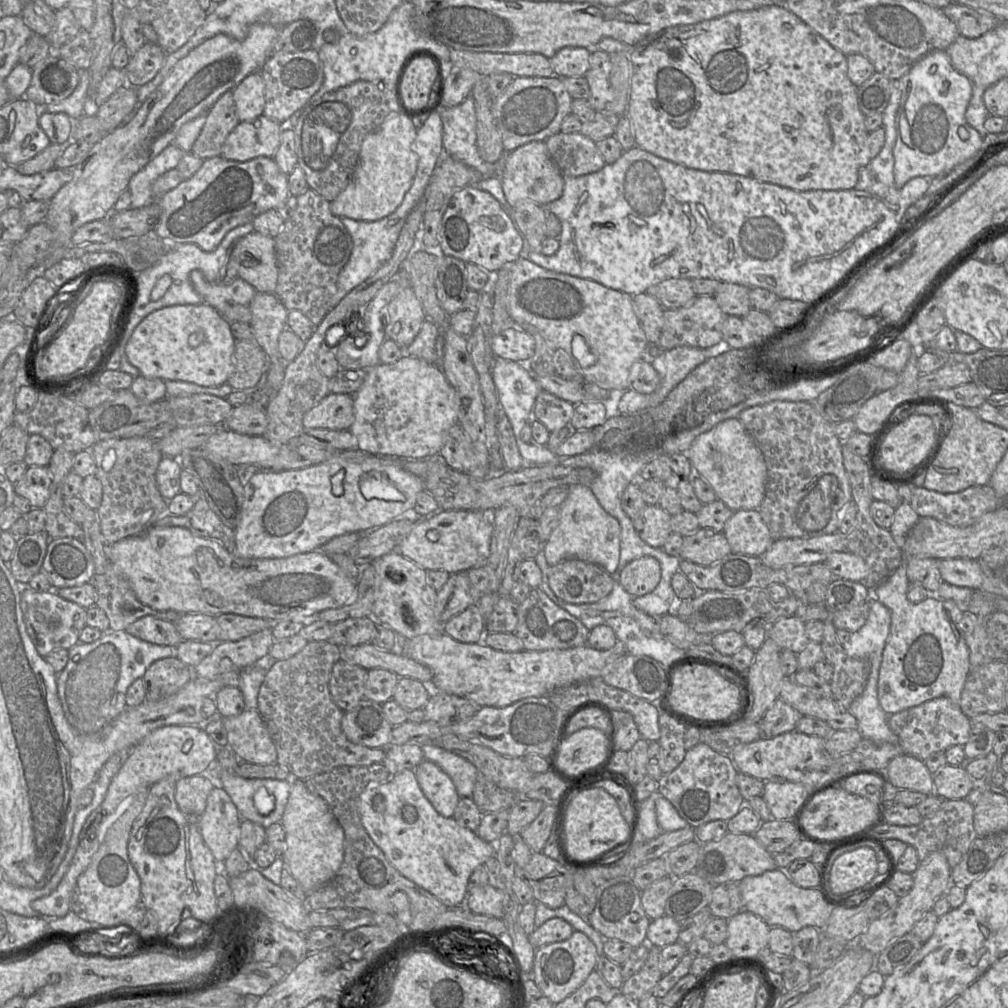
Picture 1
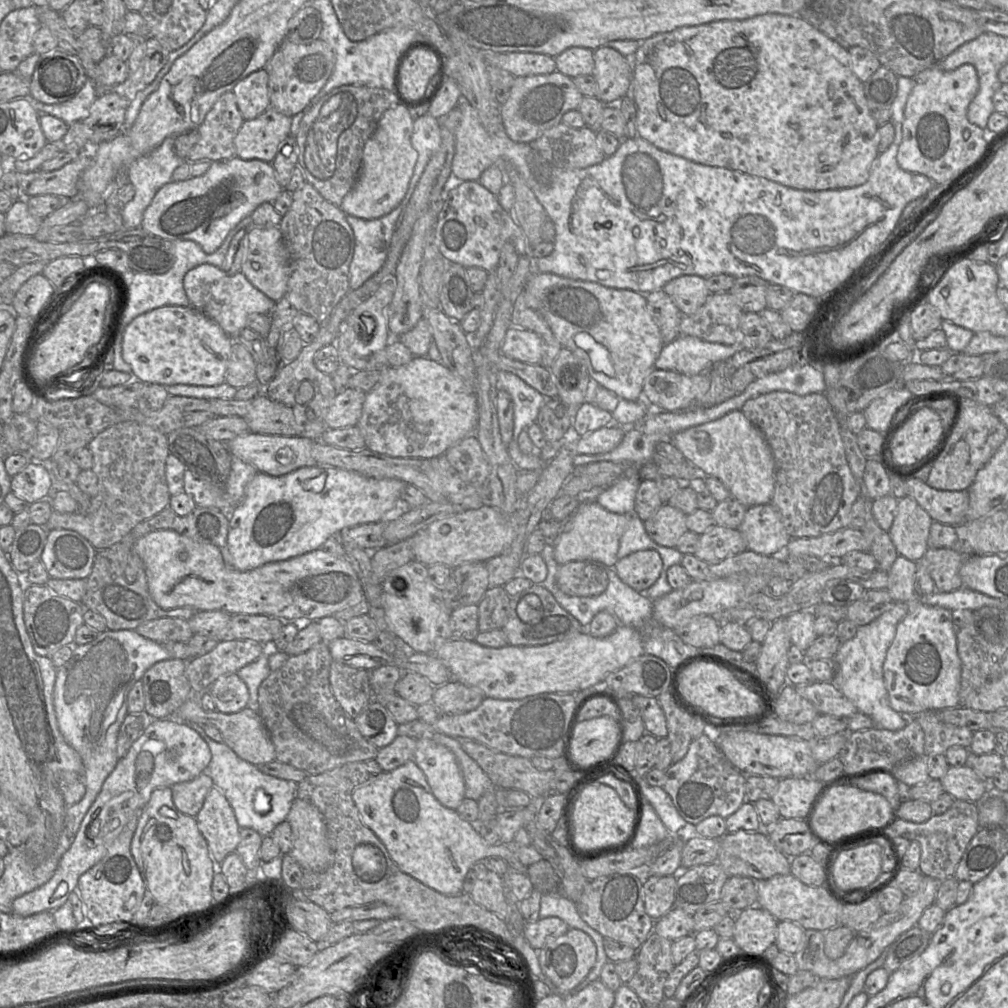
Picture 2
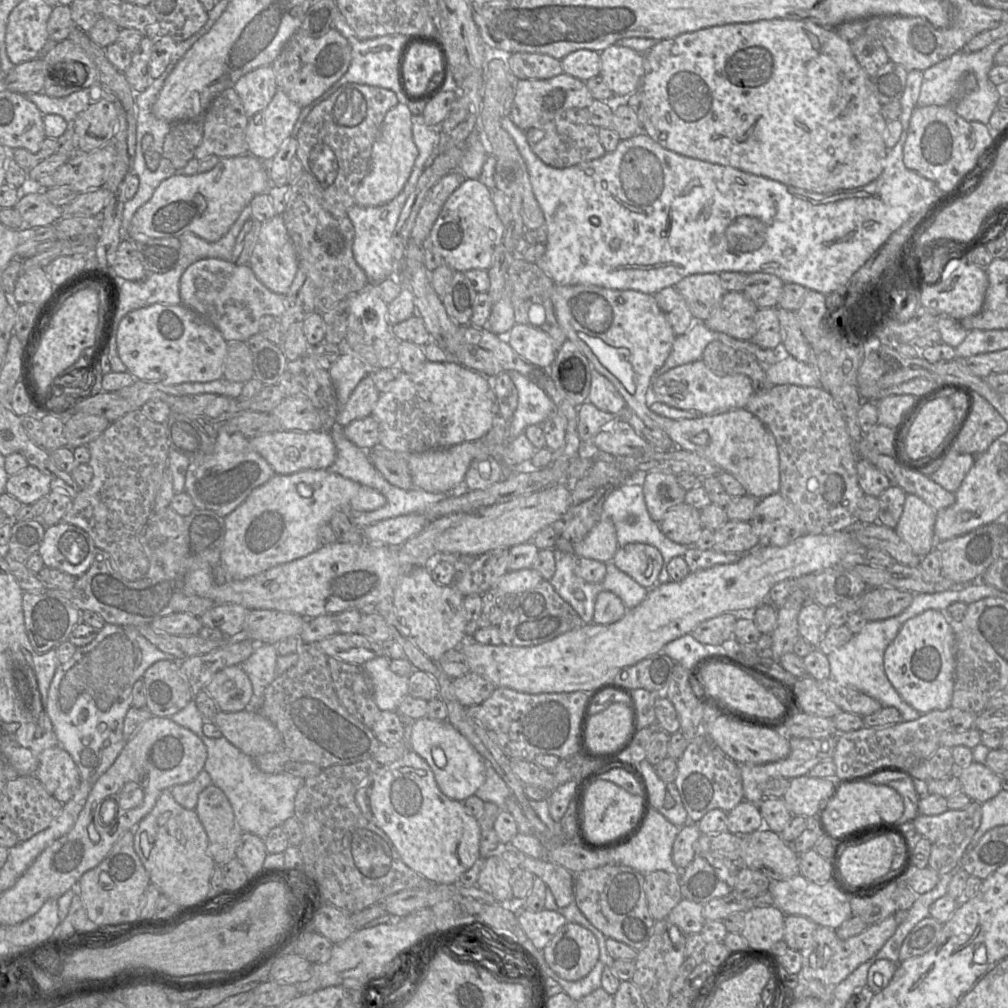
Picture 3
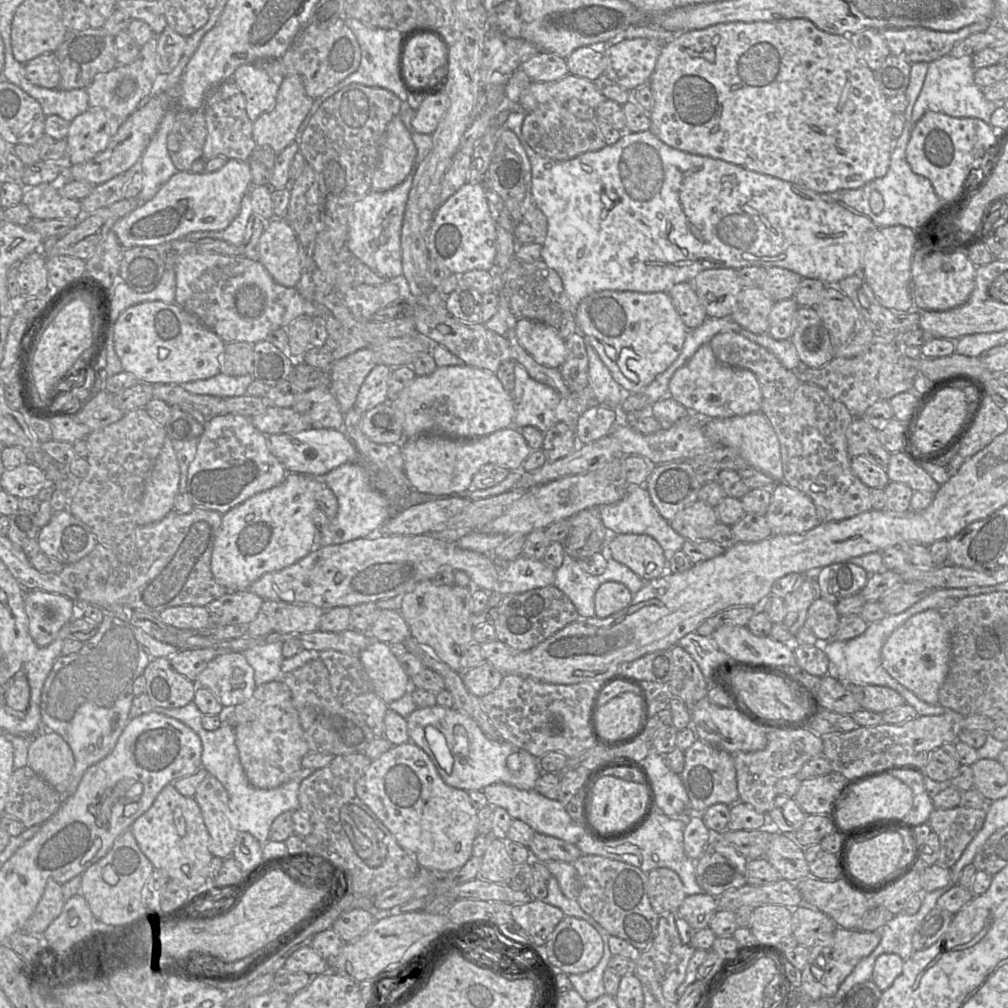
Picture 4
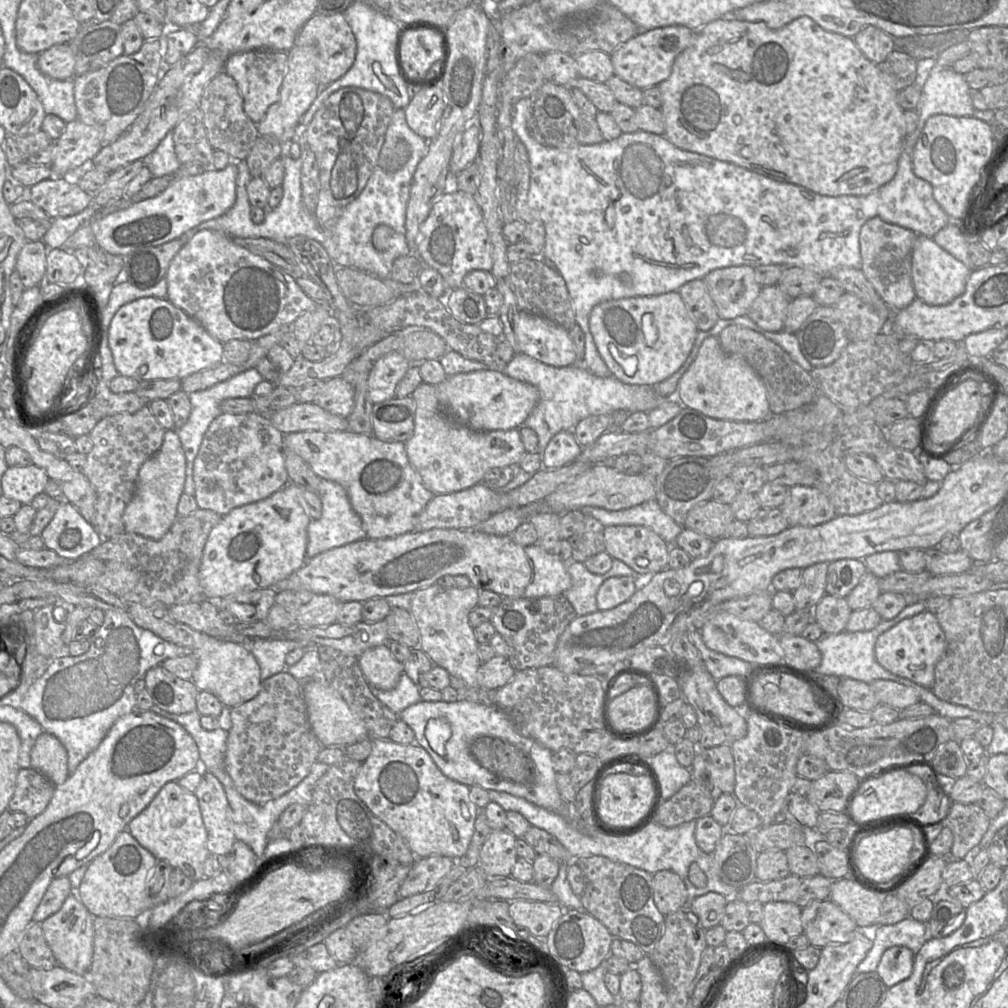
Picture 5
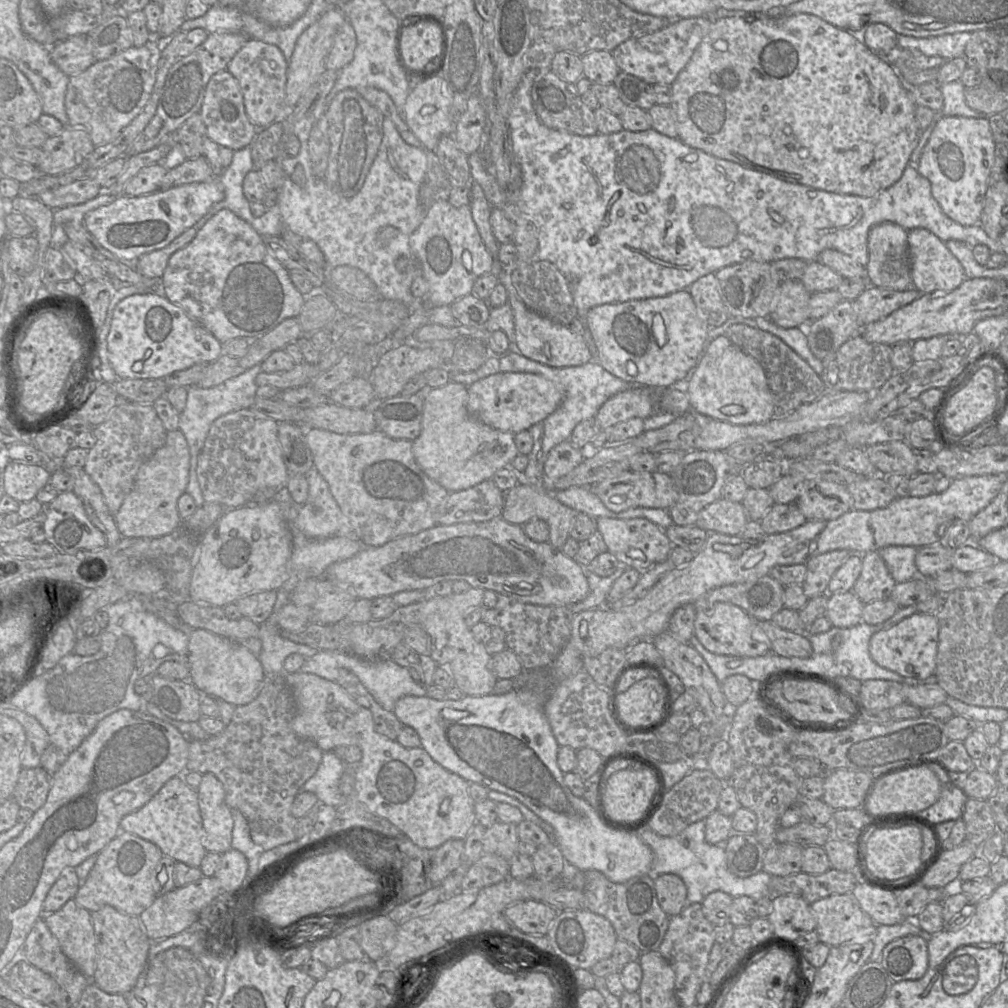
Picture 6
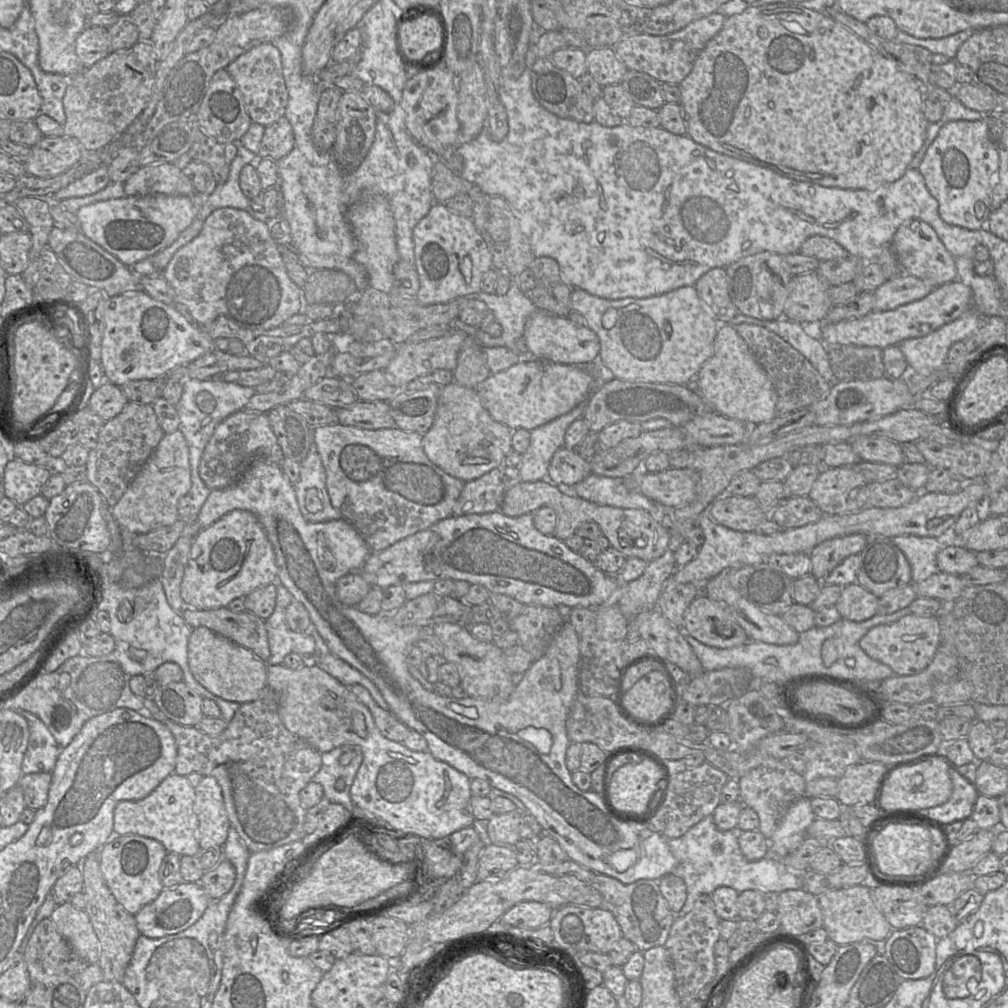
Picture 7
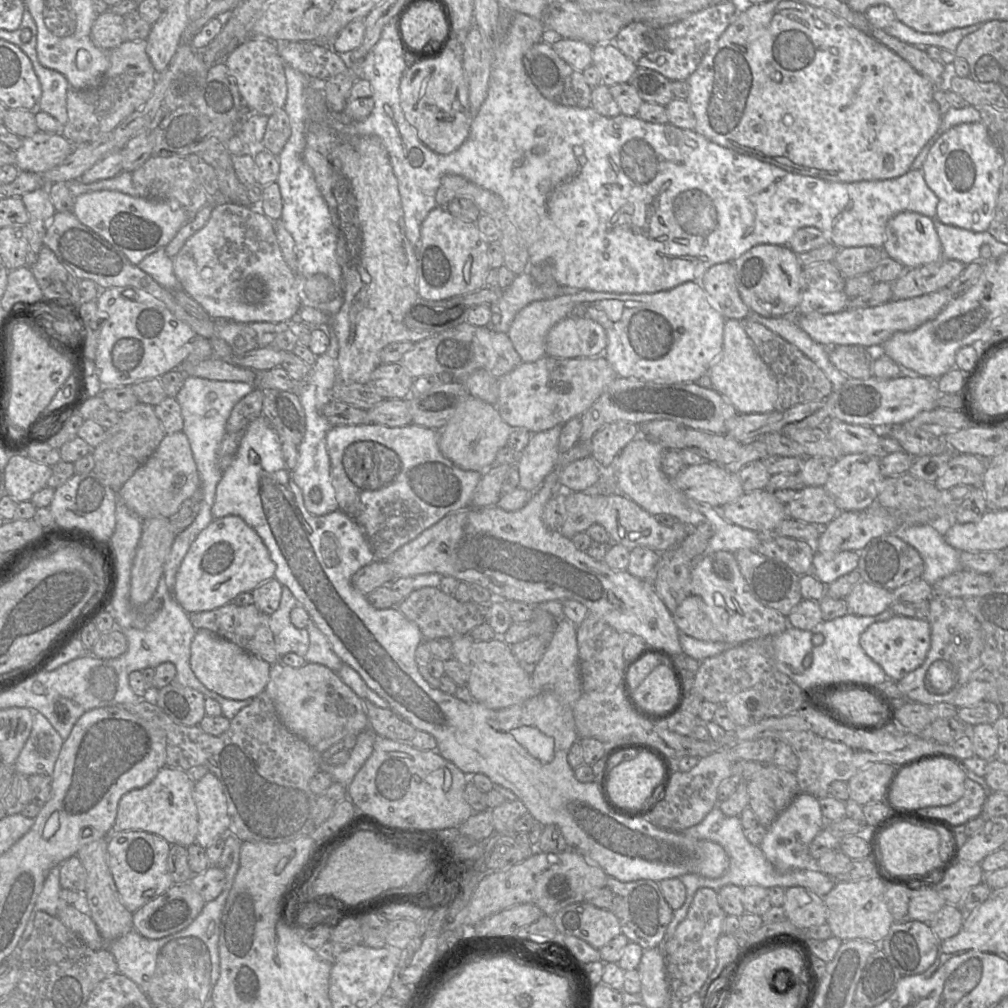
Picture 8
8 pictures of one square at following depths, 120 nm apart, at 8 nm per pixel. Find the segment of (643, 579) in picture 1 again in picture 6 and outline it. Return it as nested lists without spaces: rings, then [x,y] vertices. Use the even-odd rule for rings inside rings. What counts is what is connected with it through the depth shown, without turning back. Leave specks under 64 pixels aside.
[[[598,517],[596,523],[597,530],[602,534],[608,551],[620,562],[640,572],[667,560],[672,550],[673,546],[665,534],[665,530],[646,518],[615,519]]]

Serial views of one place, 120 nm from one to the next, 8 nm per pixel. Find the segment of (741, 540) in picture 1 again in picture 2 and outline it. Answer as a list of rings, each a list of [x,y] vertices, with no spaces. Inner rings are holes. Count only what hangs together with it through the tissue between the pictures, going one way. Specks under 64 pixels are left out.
[[[771,503],[747,508],[738,530],[746,542],[747,550],[763,556],[783,554],[792,539],[779,512]]]

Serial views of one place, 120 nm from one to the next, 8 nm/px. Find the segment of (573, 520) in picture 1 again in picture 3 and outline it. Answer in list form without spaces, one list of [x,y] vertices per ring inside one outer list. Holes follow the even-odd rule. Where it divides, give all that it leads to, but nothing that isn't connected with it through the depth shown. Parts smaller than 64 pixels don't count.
[[[601,517],[588,534],[574,546],[576,557],[612,562],[618,549],[616,530],[611,519]]]

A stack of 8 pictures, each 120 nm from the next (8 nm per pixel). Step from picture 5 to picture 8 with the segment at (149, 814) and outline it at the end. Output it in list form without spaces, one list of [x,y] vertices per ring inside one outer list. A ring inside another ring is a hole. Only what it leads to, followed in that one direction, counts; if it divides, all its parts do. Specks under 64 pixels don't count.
[[[163,767],[148,785],[134,789],[120,799],[115,823],[107,834],[144,831],[161,836],[170,845],[187,848],[196,843],[198,813],[193,800],[194,783],[187,772]]]

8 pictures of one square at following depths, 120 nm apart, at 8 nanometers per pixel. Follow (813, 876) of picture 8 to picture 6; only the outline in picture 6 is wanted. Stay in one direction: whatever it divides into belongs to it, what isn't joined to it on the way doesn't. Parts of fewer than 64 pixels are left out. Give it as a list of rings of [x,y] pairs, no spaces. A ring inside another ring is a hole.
[[[705,819],[690,824],[676,836],[661,836],[646,828],[639,834],[642,841],[653,852],[651,874],[672,873],[679,876],[687,888],[687,904],[702,903],[710,893],[724,892],[731,897],[748,896],[757,901],[770,895],[772,875],[760,871],[749,877],[734,875],[727,866],[727,858],[723,845],[712,845],[705,840]]]

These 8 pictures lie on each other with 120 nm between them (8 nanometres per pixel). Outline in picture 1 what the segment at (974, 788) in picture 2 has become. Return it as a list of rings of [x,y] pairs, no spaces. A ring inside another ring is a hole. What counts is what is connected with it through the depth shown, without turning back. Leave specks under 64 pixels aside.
[[[946,764],[933,774],[934,792],[943,800],[965,799],[976,787],[964,766]]]

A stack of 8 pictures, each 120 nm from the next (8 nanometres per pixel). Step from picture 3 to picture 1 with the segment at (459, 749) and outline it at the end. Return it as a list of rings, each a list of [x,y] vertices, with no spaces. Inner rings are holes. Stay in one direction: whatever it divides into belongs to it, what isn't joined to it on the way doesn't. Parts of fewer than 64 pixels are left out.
[[[424,759],[415,769],[416,779],[425,797],[443,817],[453,817],[460,796],[452,779],[435,763]]]

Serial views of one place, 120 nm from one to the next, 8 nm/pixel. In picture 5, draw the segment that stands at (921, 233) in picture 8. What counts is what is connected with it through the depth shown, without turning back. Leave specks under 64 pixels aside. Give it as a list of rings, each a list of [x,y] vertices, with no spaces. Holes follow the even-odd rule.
[[[918,235],[912,251],[912,283],[916,298],[926,304],[942,306],[962,295],[971,270],[942,249],[931,237]]]

